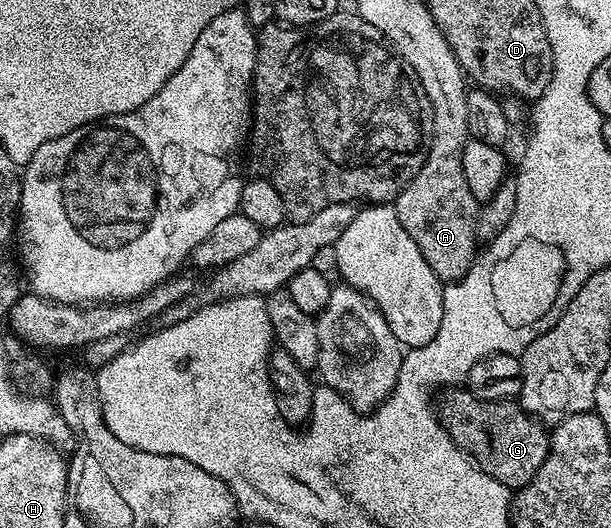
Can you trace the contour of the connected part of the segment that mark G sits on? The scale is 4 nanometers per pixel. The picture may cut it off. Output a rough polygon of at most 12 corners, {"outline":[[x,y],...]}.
{"outline":[[450,389],[436,414],[454,445],[506,489],[550,452],[517,402]]}

